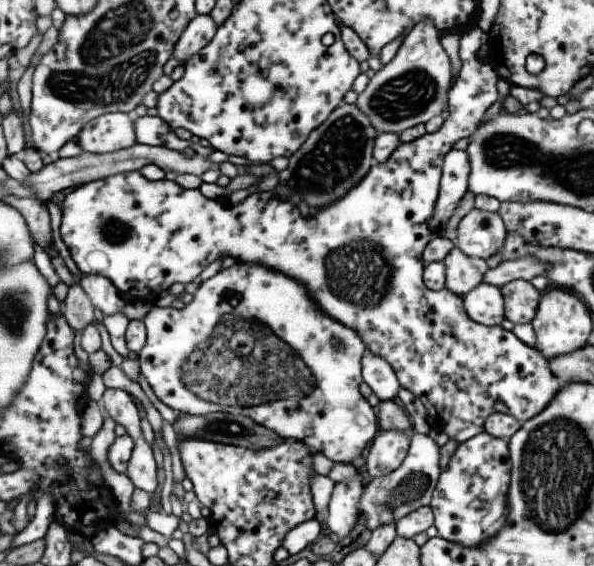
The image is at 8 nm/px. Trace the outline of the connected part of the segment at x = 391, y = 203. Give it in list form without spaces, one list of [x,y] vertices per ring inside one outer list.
[[[472,27],[468,33],[460,36],[459,44],[459,57],[462,66],[460,67],[459,75],[455,80],[452,80],[452,85],[447,94],[447,111],[450,112],[448,118],[443,121],[442,127],[438,131],[434,131],[432,134],[424,134],[414,141],[407,143],[401,143],[390,153],[390,157],[384,161],[384,163],[377,163],[374,167],[368,169],[368,173],[358,181],[358,185],[354,185],[346,195],[342,195],[338,201],[318,209],[314,215],[310,215],[303,218],[300,215],[297,207],[292,207],[292,203],[286,203],[278,197],[274,197],[272,190],[260,190],[258,193],[250,193],[246,196],[241,203],[236,205],[228,205],[223,200],[212,200],[206,199],[199,193],[199,189],[183,189],[180,185],[177,185],[173,181],[166,181],[166,179],[149,181],[140,175],[138,170],[129,173],[120,173],[104,177],[83,185],[74,187],[62,201],[62,207],[60,208],[60,238],[64,243],[64,246],[70,253],[70,257],[76,268],[80,270],[82,274],[86,275],[102,275],[102,277],[108,278],[108,281],[114,285],[114,288],[119,293],[128,292],[131,296],[134,296],[136,300],[149,300],[155,297],[160,292],[166,292],[173,283],[182,283],[186,285],[198,278],[200,272],[208,263],[212,263],[217,257],[234,257],[236,262],[243,263],[258,263],[258,265],[266,265],[268,269],[274,269],[282,275],[288,275],[292,277],[294,281],[300,281],[306,289],[306,293],[312,297],[312,301],[318,305],[318,309],[322,309],[322,313],[326,313],[330,319],[346,325],[349,329],[354,329],[364,345],[366,345],[366,351],[372,353],[372,355],[378,355],[382,359],[386,359],[390,363],[390,367],[394,371],[396,380],[402,389],[410,391],[414,397],[418,397],[418,400],[424,405],[424,410],[427,412],[427,417],[430,417],[432,421],[440,423],[442,427],[442,433],[448,436],[448,440],[456,441],[460,444],[468,439],[474,437],[478,433],[483,431],[484,421],[494,413],[502,413],[514,417],[518,424],[527,421],[538,415],[542,409],[546,406],[546,403],[556,395],[558,389],[561,389],[561,383],[554,377],[549,371],[549,367],[546,365],[544,357],[538,355],[538,351],[534,348],[530,348],[528,345],[519,341],[511,331],[504,331],[502,327],[491,326],[487,327],[474,321],[471,321],[462,305],[462,299],[458,295],[453,295],[450,291],[445,288],[439,291],[432,291],[426,289],[422,283],[422,271],[423,265],[420,261],[420,255],[426,247],[426,243],[430,241],[432,234],[428,229],[428,221],[432,217],[432,211],[434,211],[434,205],[437,199],[439,181],[441,177],[441,165],[444,155],[448,151],[453,150],[452,145],[458,141],[458,139],[468,138],[474,129],[478,127],[478,123],[481,123],[482,116],[486,109],[492,105],[497,99],[496,81],[497,74],[490,65],[480,63],[476,56],[478,49],[485,45],[487,41],[487,33],[481,31],[478,27]]]

